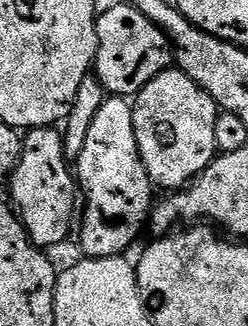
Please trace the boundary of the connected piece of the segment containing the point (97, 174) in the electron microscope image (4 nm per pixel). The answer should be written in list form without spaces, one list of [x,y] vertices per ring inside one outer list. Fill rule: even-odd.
[[[111,96],[101,110],[97,110],[93,126],[89,126],[89,138],[85,138],[85,150],[81,150],[77,161],[77,184],[81,196],[87,199],[77,228],[82,255],[87,258],[124,255],[126,248],[138,238],[139,231],[142,228],[144,231],[153,207],[153,185],[137,146],[130,99]]]

